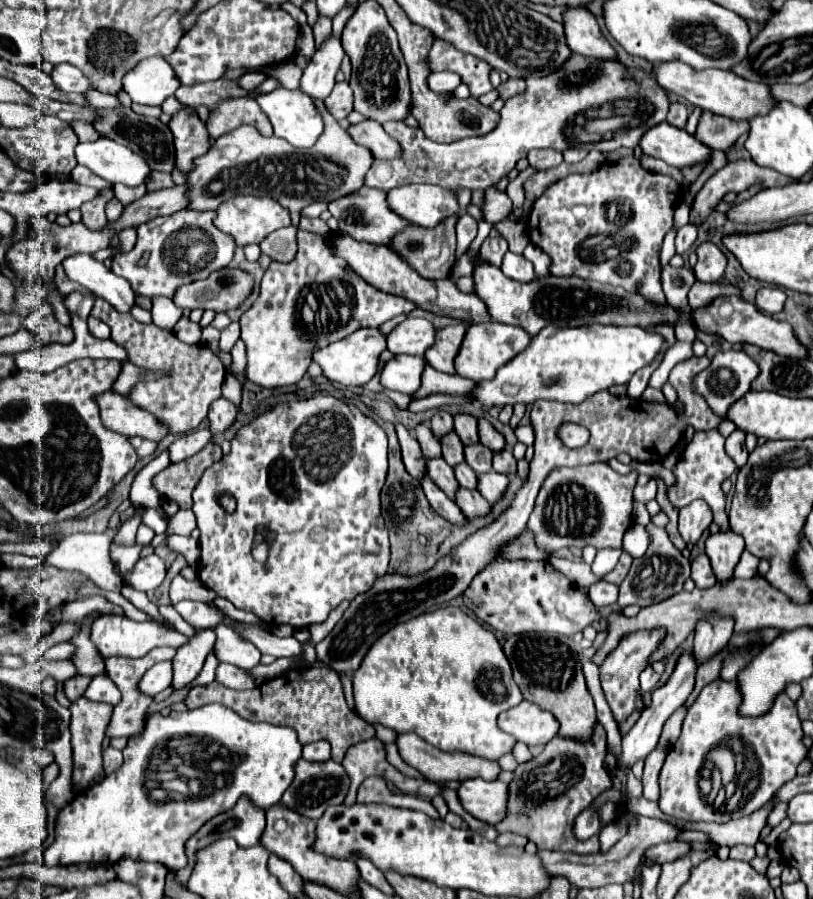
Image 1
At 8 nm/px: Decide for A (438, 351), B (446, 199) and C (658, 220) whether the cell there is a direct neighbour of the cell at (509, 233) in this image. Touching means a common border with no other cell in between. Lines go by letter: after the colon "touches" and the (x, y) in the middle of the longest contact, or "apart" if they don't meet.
A: apart
B: apart
C: touches (527, 232)

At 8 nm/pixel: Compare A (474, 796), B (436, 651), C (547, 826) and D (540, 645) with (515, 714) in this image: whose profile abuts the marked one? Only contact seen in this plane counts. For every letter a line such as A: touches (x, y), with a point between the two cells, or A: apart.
A: apart
B: touches (500, 728)
C: touches (549, 741)
D: touches (545, 710)

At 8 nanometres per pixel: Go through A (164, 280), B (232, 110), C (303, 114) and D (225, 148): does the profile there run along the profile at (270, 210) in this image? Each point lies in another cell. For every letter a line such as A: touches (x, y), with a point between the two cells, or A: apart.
A: touches (222, 230)
B: apart
C: apart
D: touches (260, 196)

